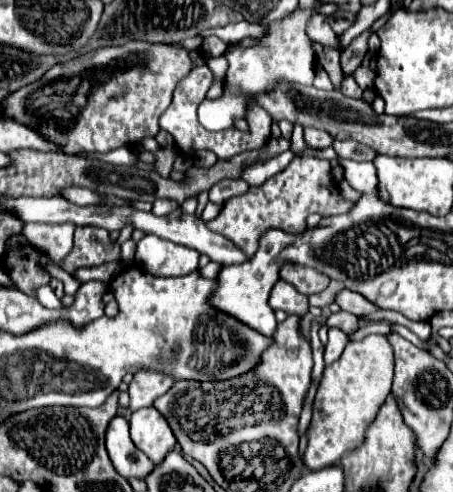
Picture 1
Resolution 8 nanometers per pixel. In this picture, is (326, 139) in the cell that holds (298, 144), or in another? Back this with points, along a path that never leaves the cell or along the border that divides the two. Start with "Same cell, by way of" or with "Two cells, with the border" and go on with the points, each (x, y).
Two cells, with the border (304, 128), (305, 141), (308, 146)

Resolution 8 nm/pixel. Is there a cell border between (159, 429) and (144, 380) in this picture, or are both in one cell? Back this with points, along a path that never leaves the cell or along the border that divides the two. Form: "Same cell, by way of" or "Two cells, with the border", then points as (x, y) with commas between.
Two cells, with the border (132, 414), (135, 411), (138, 411), (139, 409), (154, 406)

